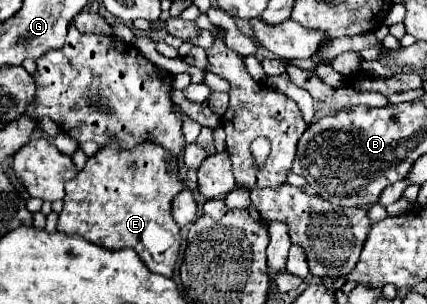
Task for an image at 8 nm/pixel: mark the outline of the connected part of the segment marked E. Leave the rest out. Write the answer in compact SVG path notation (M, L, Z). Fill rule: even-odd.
M108 143L86 167L66 183L64 209L56 231L80 235L94 245L106 249L130 247L138 253L152 273L172 277L180 253L180 227L172 217L172 199L182 191L182 181L176 171L178 163L156 143L140 143L138 149L122 151Z

